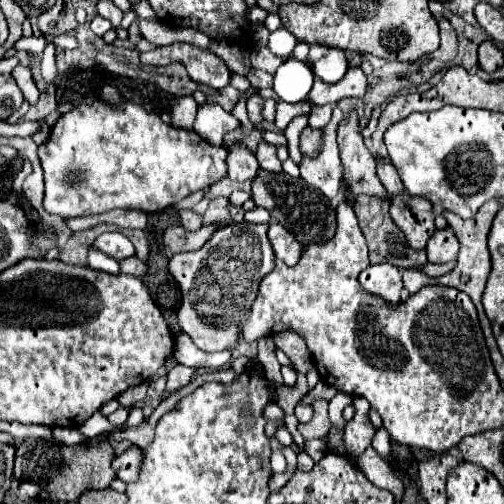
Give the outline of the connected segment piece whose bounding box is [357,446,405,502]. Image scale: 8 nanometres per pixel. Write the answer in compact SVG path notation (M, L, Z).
M371 446L357 458L357 466L369 478L371 484L375 484L377 488L385 488L385 490L393 492L395 498L397 498L397 502L401 500L401 496L405 492L403 480L399 480L393 474L393 470L389 468L387 460L383 456L379 456Z

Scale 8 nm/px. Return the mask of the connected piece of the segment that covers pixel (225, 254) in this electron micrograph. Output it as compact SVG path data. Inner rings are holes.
M229 224L215 232L203 248L175 254L169 260L169 272L183 290L177 314L179 326L203 352L233 350L237 346L239 322L245 318L257 296L257 284L275 264L265 228L267 224Z

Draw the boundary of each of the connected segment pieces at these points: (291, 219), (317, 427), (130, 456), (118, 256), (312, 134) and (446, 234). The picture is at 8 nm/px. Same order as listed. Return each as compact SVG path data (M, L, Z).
M261 170L257 180L253 180L253 200L257 206L263 206L269 210L271 218L277 220L281 226L285 226L287 232L291 232L303 246L309 244L321 244L327 242L335 236L337 230L337 220L335 220L335 210L331 208L329 200L313 186L305 184L303 178L293 178L289 174L271 174Z
M323 414L323 420L311 420L307 424L299 424L299 432L305 440L307 438L325 438L329 434L329 428L331 428L331 422L329 422L327 414Z
M131 446L127 452L123 452L121 456L117 456L111 466L117 474L117 478L121 482L133 482L137 480L137 474L139 474L139 464L141 464L141 452L137 446Z
M107 232L107 234L101 234L95 242L93 242L93 248L101 250L103 254L115 258L117 262L129 258L135 254L135 248L131 244L131 240L127 236L123 236L121 232Z
M305 128L303 136L301 136L301 152L309 154L309 156L315 156L315 148L317 148L319 142L321 142L321 130Z
M445 228L445 230L437 230L431 236L425 250L427 250L427 260L431 264L441 264L441 262L457 260L459 244L457 244L457 238L453 236L453 230Z

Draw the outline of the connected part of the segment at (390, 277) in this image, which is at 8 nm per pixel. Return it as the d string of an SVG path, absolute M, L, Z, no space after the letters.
M373 264L365 268L359 274L359 282L365 288L365 292L383 298L389 304L401 302L401 292L403 292L401 270L393 268L393 264Z

